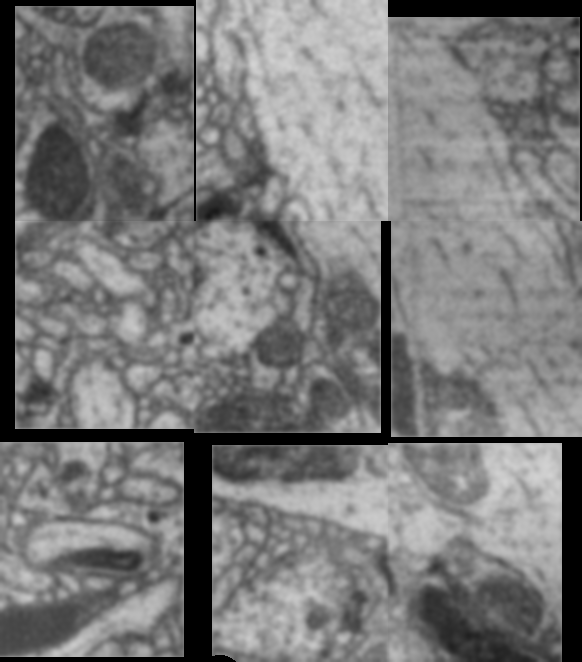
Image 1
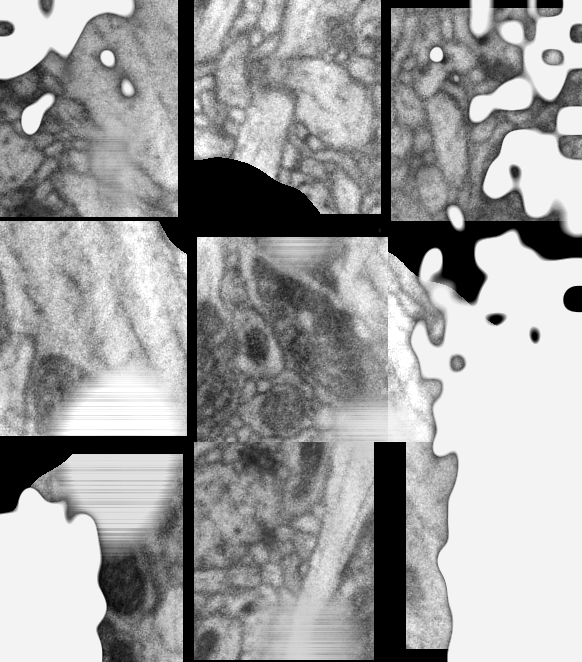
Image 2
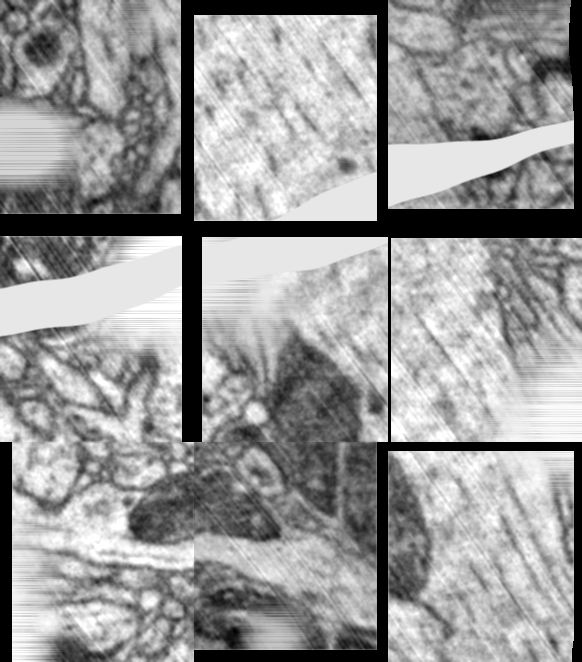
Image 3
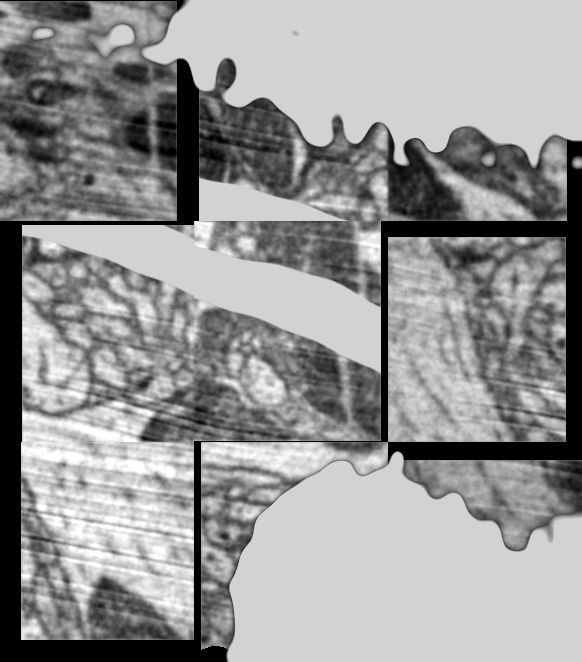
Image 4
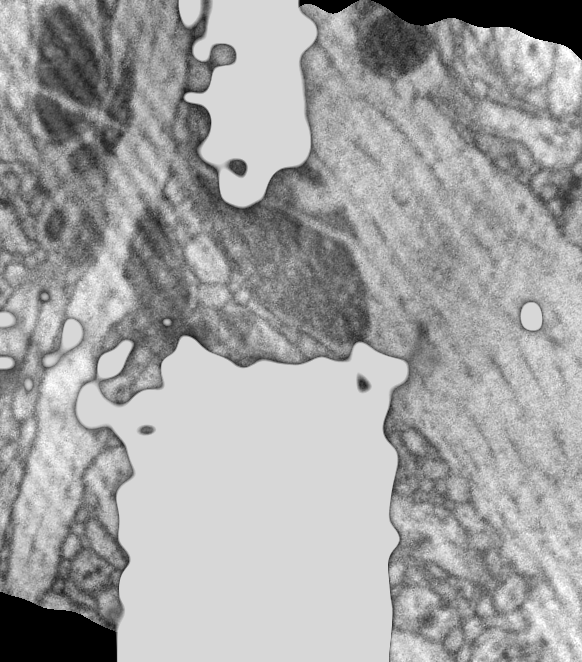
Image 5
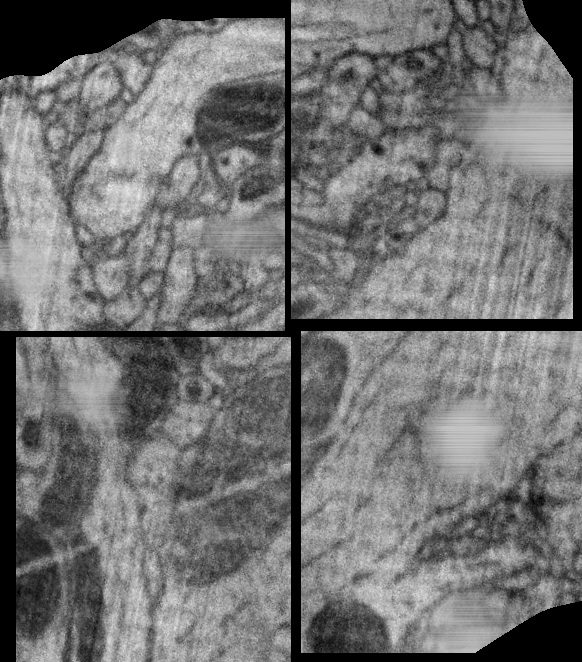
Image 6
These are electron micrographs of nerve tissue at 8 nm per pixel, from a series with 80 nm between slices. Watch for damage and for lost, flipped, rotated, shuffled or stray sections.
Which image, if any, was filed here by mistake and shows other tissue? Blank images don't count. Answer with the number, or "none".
none

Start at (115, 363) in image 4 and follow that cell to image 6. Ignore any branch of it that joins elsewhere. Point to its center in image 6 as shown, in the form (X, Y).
(111, 275)

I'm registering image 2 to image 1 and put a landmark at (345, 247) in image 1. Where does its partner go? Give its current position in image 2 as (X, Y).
(413, 589)

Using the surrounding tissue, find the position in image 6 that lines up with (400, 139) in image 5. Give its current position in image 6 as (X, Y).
(361, 545)

